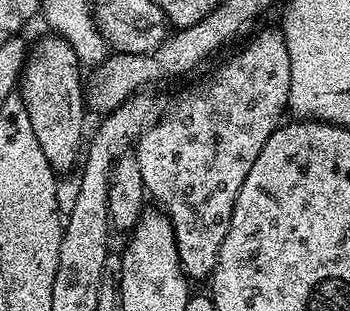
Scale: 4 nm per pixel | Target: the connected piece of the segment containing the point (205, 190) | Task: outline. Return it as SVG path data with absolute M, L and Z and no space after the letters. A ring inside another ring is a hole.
M279 29L264 30L245 50L226 59L201 90L190 91L155 126L149 126L135 143L134 157L142 172L144 189L161 202L163 213L172 221L180 263L189 279L207 279L215 268L222 240L226 240L226 232L230 228L230 216L234 212L242 180L246 180L246 172L250 172L254 160L258 160L262 144L266 144L281 125L283 114L288 110L289 96L290 52L286 52L283 33Z

